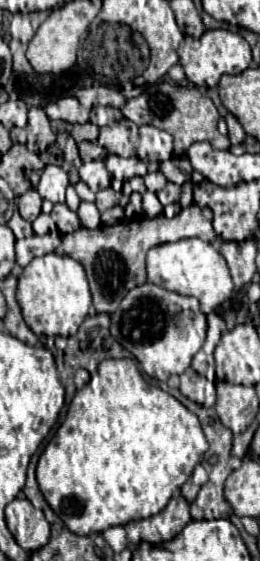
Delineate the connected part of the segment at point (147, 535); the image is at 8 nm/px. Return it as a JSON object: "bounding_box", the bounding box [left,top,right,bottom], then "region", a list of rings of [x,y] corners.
{"bounding_box":[125,492,191,544],"region":[[[175,492],[171,502],[159,514],[145,520],[129,522],[125,524],[125,530],[131,544],[139,544],[139,542],[161,544],[175,538],[189,522],[191,522],[189,502],[179,492]]]}

